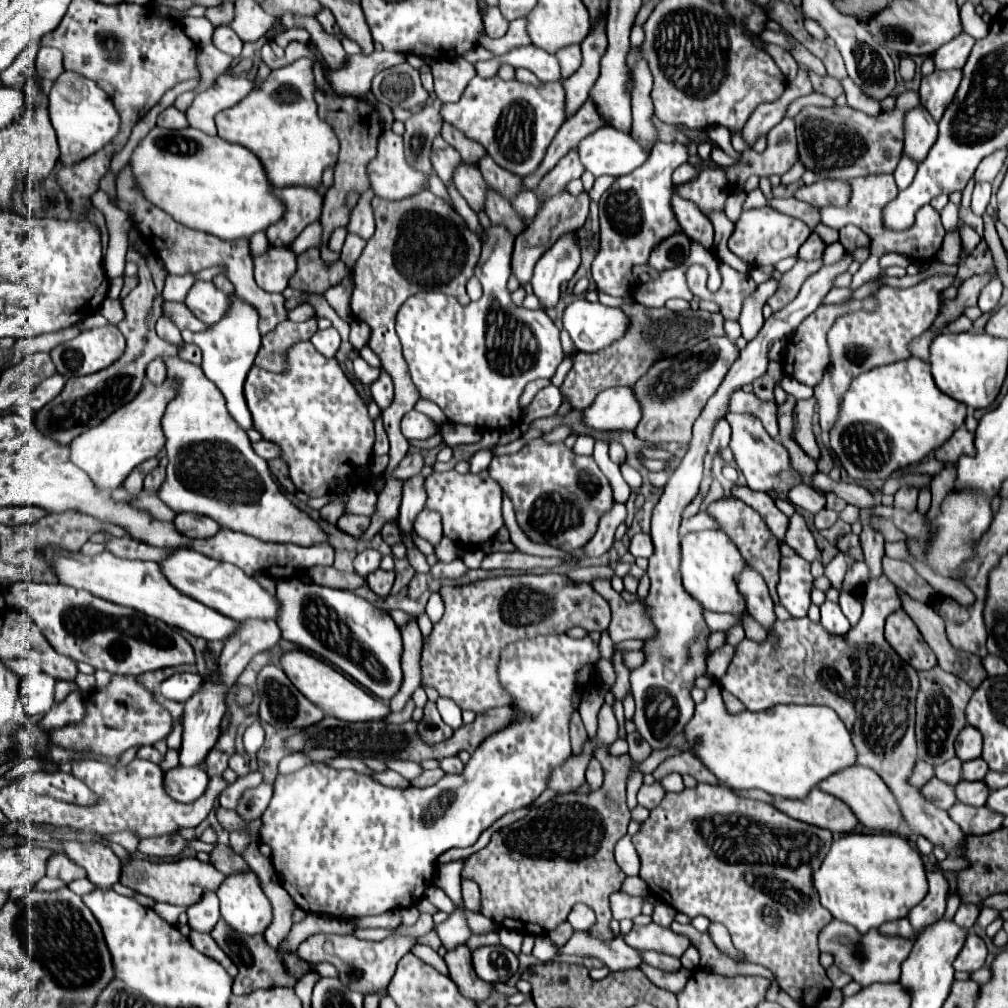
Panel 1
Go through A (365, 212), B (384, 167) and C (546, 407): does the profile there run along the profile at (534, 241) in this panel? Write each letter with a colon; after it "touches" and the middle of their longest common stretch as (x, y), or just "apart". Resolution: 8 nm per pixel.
A: apart
B: apart
C: apart

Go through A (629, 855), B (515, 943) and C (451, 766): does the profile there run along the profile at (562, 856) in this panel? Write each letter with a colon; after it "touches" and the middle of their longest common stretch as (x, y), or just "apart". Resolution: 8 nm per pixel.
A: touches (614, 856)
B: touches (512, 929)
C: apart

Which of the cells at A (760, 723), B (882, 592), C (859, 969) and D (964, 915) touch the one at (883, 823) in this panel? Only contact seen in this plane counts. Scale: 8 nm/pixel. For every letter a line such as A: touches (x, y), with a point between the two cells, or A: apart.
A: touches (835, 773)
B: touches (888, 787)
C: apart
D: apart

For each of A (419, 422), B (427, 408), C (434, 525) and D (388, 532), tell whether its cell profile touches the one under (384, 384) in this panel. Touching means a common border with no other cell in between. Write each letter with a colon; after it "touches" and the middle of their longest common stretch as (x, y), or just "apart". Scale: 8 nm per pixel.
A: apart
B: apart
C: apart
D: apart

